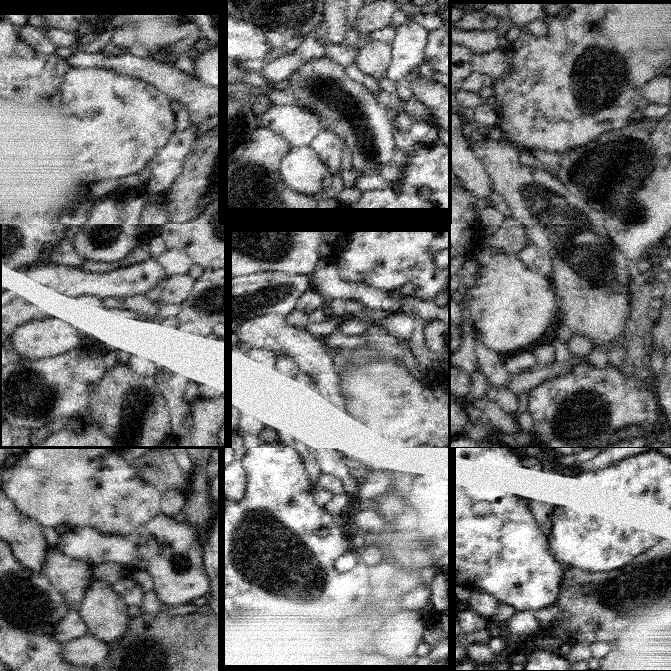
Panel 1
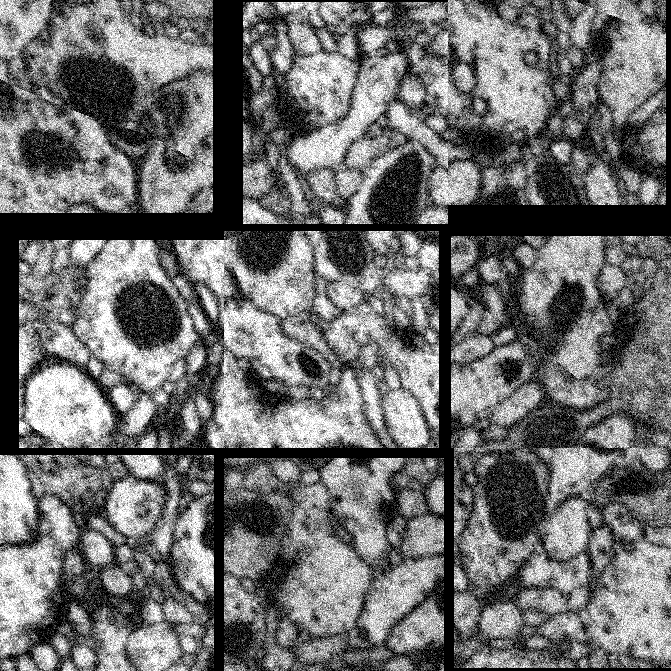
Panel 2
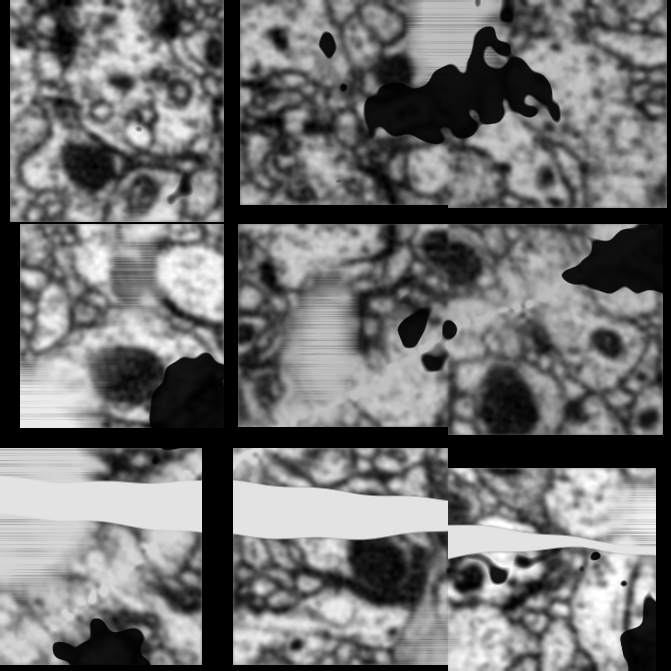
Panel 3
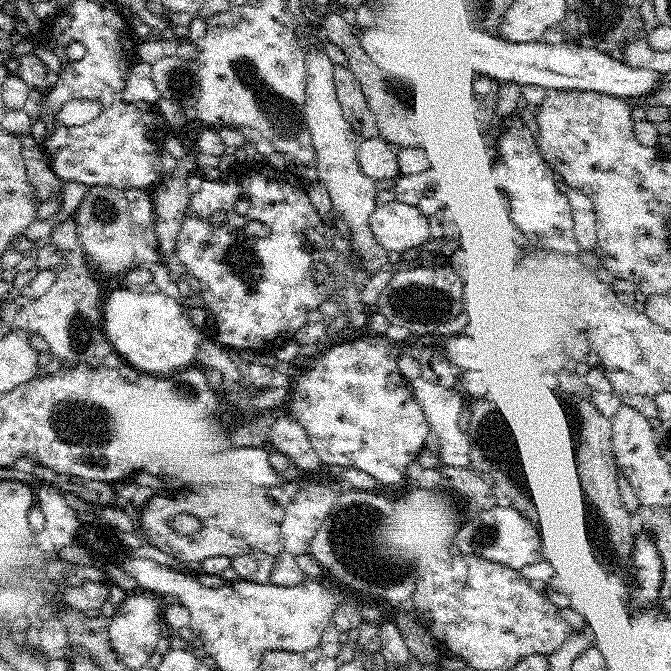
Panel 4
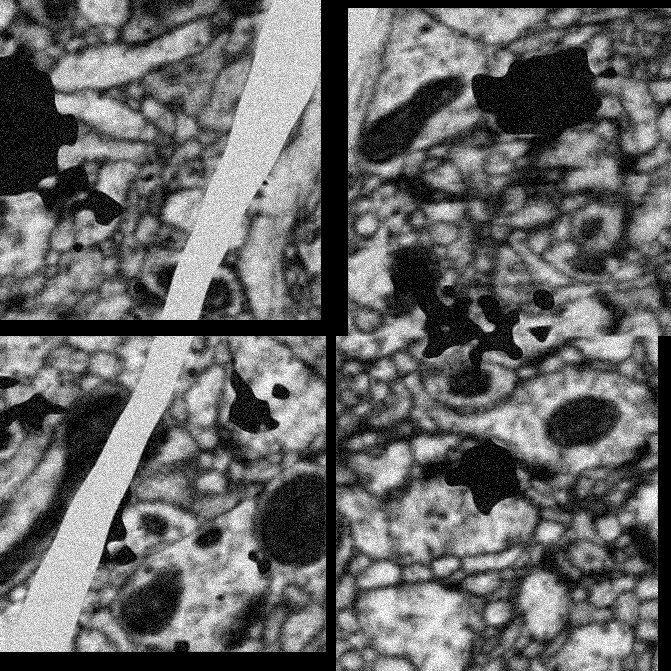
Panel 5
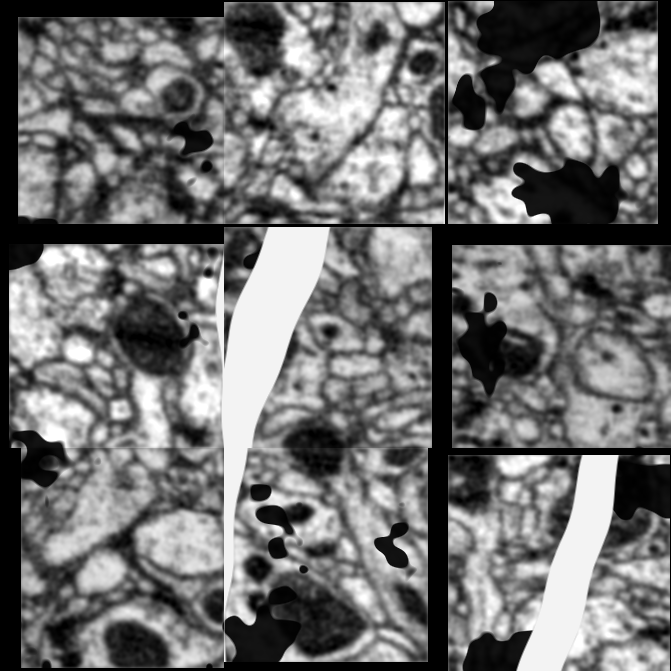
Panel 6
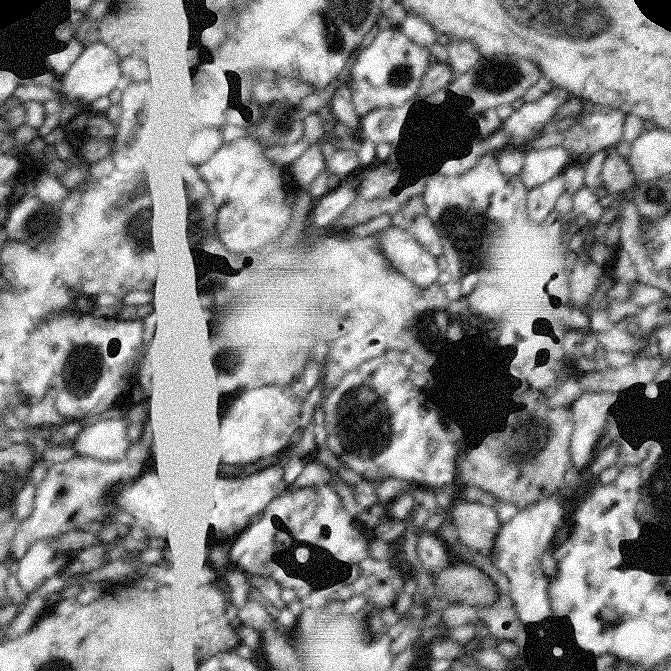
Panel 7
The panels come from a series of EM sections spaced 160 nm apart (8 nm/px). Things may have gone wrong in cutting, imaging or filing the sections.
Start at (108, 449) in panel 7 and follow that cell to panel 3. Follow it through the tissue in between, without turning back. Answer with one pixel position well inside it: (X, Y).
(69, 161)

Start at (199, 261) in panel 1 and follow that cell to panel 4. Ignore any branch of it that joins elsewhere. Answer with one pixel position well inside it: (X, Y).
(450, 222)

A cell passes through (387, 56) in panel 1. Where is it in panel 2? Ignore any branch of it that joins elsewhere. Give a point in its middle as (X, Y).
(359, 154)

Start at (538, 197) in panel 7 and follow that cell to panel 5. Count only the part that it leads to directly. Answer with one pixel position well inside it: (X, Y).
(107, 311)

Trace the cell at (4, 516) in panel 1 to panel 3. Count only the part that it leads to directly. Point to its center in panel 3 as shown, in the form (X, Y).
(599, 604)

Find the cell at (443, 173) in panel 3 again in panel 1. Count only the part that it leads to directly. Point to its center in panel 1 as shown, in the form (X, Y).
(302, 169)

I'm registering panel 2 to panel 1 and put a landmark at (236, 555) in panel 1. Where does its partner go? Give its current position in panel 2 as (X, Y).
(577, 396)

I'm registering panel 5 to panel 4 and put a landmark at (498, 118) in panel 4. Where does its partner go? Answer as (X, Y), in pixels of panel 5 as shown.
(151, 115)

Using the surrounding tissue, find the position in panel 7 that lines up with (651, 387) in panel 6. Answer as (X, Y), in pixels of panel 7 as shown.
(557, 425)

